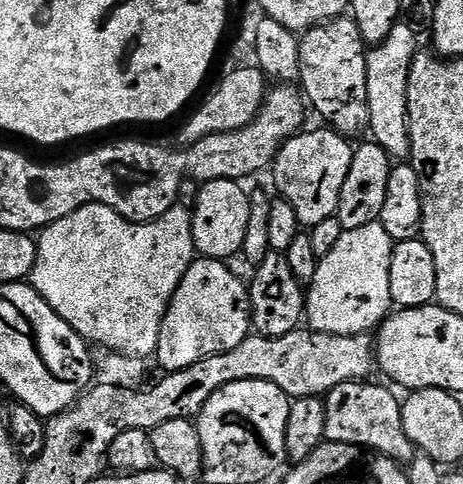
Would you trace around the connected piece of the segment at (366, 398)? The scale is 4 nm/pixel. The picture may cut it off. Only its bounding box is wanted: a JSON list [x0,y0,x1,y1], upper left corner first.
[325,380,412,461]

